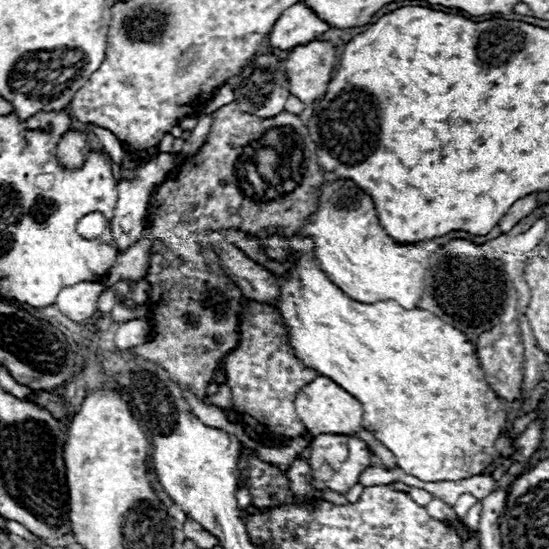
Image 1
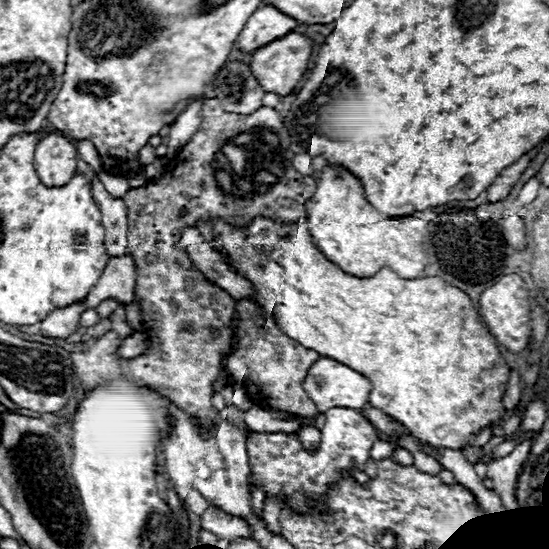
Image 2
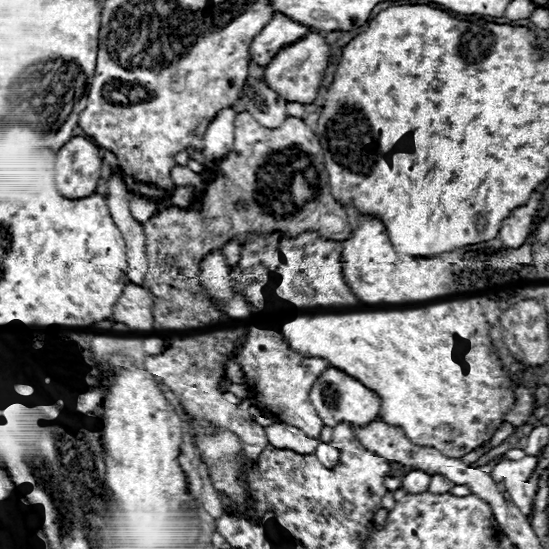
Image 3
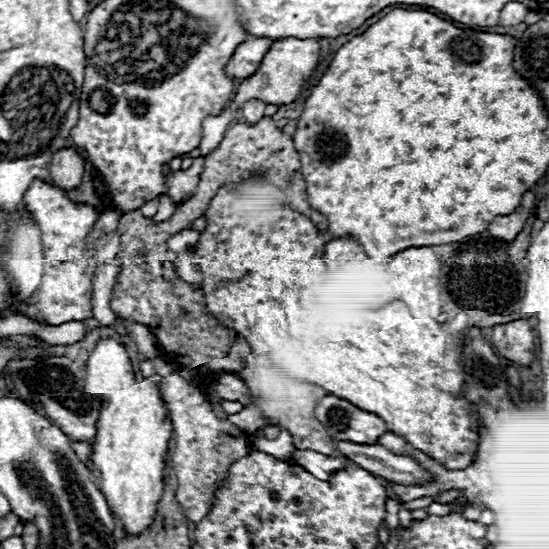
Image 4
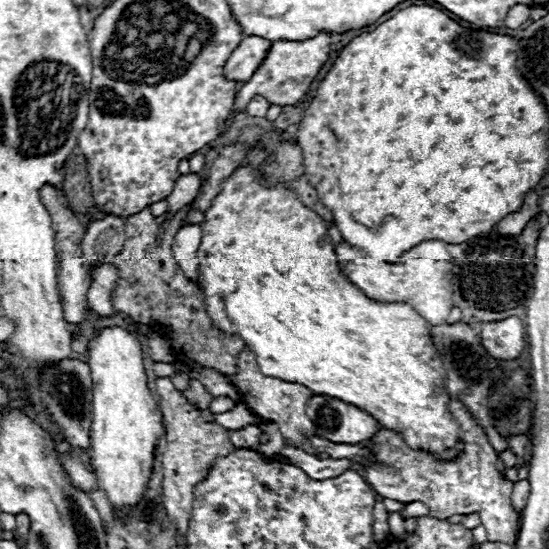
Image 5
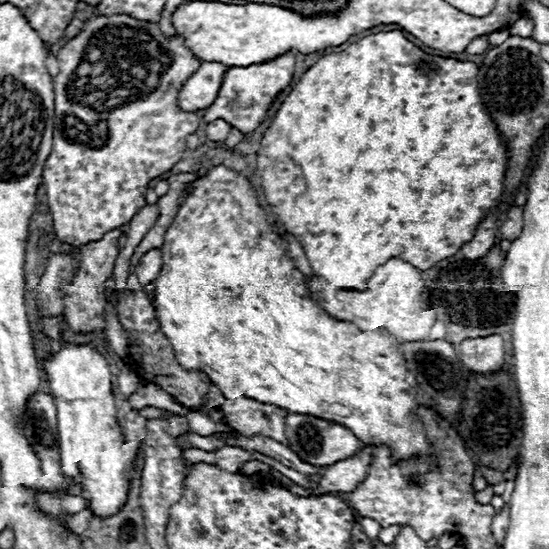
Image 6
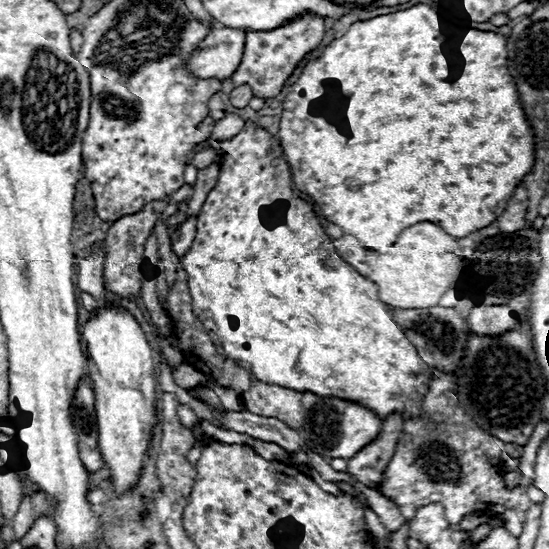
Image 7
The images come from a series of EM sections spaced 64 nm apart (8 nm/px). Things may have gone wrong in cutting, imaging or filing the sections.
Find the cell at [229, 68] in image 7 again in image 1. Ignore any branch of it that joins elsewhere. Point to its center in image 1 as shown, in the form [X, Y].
[298, 25]

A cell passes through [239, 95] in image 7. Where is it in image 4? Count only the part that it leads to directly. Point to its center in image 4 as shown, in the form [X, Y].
[254, 110]

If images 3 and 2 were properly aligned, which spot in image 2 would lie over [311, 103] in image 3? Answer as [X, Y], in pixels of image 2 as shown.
[284, 91]

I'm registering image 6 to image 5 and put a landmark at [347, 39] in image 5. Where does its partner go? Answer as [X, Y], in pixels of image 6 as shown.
[312, 66]

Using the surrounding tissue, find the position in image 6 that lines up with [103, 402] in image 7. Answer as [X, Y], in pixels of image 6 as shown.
[64, 422]

